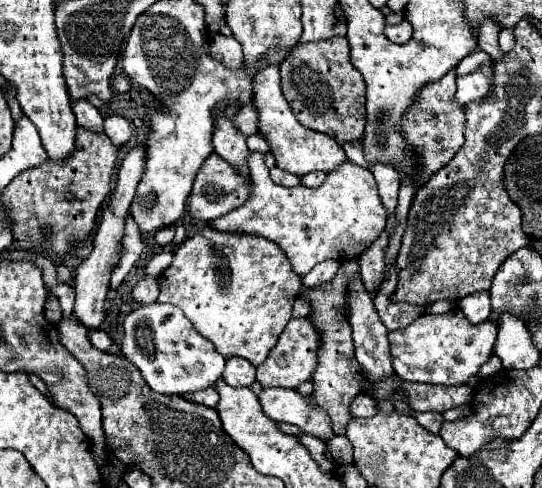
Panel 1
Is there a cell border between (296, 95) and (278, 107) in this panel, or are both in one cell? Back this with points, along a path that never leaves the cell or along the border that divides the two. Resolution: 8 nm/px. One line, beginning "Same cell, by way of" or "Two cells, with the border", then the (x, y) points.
Two cells, with the border (279, 65), (281, 89), (296, 120), (304, 128), (309, 128), (310, 130), (315, 130), (335, 138), (336, 142), (343, 147)

